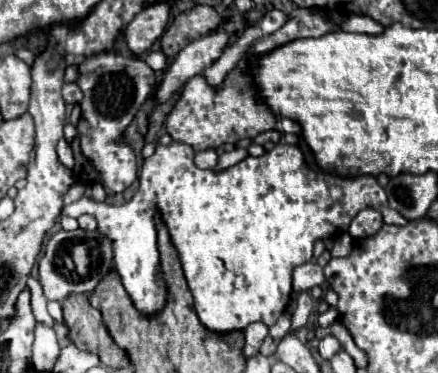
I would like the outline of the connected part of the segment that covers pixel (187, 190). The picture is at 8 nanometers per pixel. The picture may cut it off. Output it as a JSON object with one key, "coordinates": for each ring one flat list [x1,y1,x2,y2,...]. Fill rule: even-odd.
{"coordinates":[[172,142,170,146,158,144,154,154,144,160,140,170,140,188,130,202,122,206,110,206,106,202,94,202,92,198,80,198,70,206,64,206,62,214,72,218,90,214,96,218,98,230,112,240,114,270,118,272,128,298,134,302,134,308,144,318,154,318,156,314,160,314,166,306,168,296,166,284,162,282,160,254,156,242,158,230,154,222,154,216,160,214,162,222,168,228,170,242,180,256,180,264,194,296,200,322,210,332,228,334,234,330,242,330,252,322,274,326,280,314,284,314,292,294,292,270,312,260,312,248,316,240,326,240,328,236,346,232,352,218,364,208,378,210,384,216,384,224,408,224,408,220,402,218,396,210,390,210,386,192,384,188,380,188,374,176,340,178,316,172,304,162,304,154,298,146,276,144,260,158,248,156,228,170,214,172,196,168,196,164,192,162,192,148,182,142]]}

